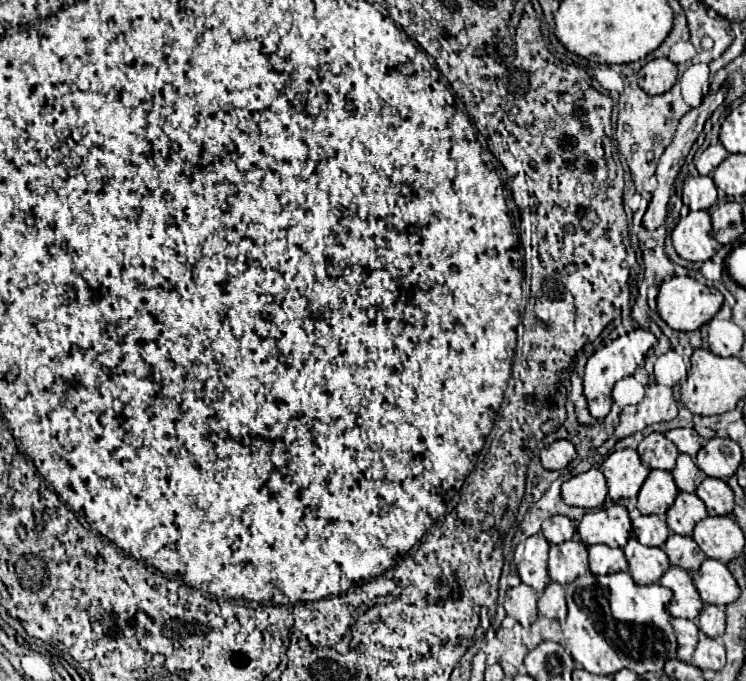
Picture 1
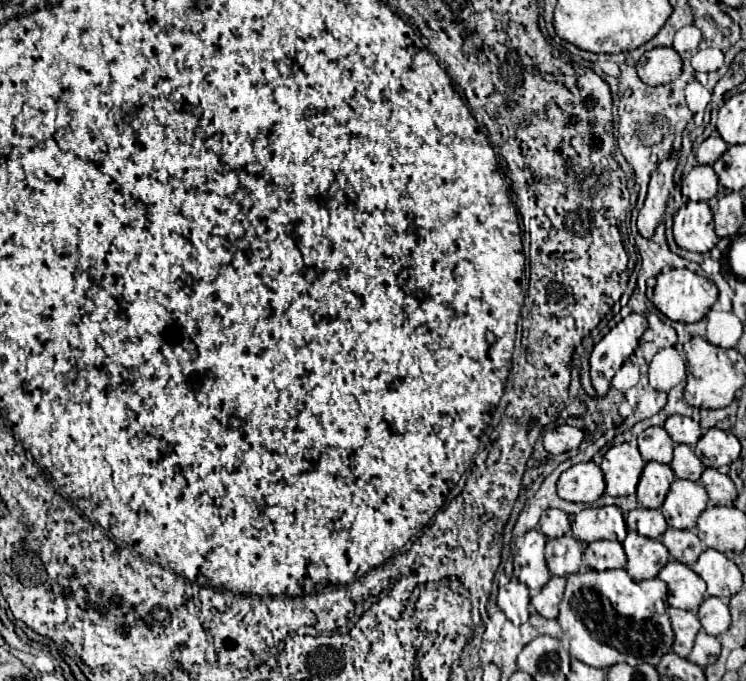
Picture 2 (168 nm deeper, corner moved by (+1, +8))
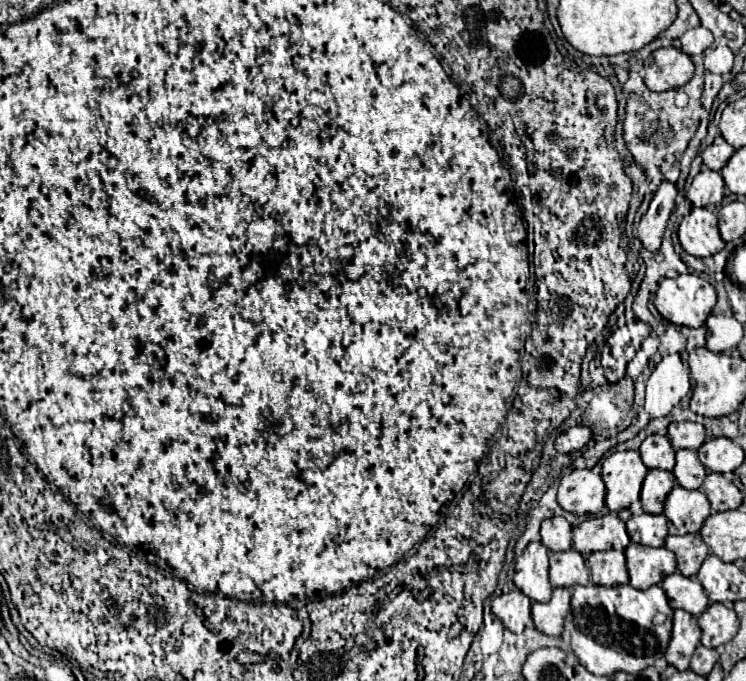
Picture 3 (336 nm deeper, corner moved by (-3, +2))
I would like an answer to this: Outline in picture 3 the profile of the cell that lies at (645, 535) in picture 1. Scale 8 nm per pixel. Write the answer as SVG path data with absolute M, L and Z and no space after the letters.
M662 514L630 516L626 520L626 528L630 540L644 546L664 546L664 540L668 536L668 524Z

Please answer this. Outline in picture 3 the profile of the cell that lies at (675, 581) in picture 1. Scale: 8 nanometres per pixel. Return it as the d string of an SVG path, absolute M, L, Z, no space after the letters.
M680 572L666 576L660 582L660 588L666 592L672 608L682 608L696 618L710 606L710 600L700 582L696 578L686 578Z

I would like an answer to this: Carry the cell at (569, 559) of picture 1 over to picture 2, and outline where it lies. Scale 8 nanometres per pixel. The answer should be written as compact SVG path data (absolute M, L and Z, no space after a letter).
M574 536L552 538L546 542L546 564L552 576L574 574L582 566L582 554L586 544Z

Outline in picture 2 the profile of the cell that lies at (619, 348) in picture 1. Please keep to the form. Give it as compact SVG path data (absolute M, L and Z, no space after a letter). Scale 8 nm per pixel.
M633 313L614 326L590 354L590 380L598 398L610 390L616 370L634 354L646 332L648 322L643 315Z

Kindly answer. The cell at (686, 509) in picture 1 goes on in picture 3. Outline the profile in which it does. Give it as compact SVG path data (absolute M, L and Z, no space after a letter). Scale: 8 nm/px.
M674 486L666 498L664 516L670 534L694 534L702 528L710 514L710 502L702 490L686 490Z

